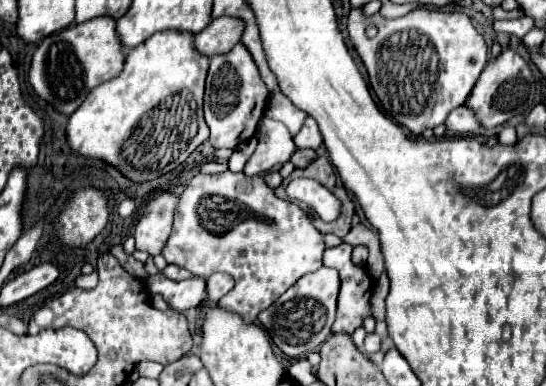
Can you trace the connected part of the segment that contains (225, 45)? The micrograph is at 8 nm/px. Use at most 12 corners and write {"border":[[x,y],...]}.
{"border":[[217,17],[195,35],[195,49],[223,55],[241,41],[243,21]]}

